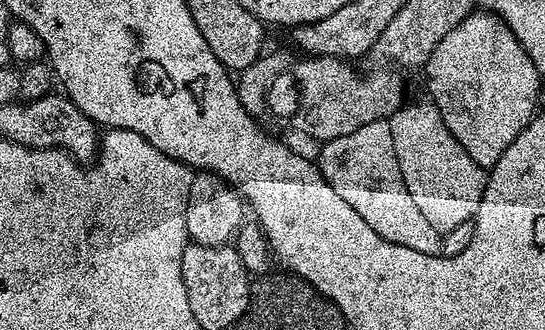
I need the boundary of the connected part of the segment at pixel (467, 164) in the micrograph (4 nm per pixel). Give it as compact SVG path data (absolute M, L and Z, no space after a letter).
M406 103L395 110L388 121L403 182L432 227L443 235L459 227L459 223L474 220L483 199L487 173L475 163L475 159L471 159L471 155L467 155L467 151L463 151L463 147L459 147L437 108L431 103Z

